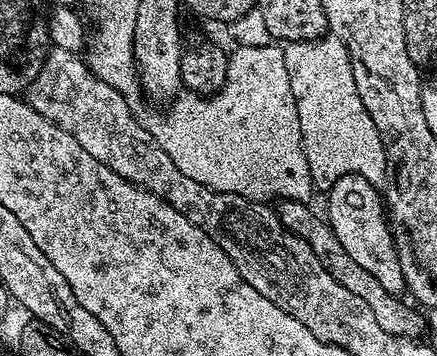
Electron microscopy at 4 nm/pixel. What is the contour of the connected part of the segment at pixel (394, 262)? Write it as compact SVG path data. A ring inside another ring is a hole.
M348 174L328 189L330 201L326 204L325 219L329 220L340 246L348 250L355 262L373 276L384 276L394 288L404 288L404 274L400 270L400 258L394 249L394 234L388 219L388 208L383 193L373 184L356 174Z

